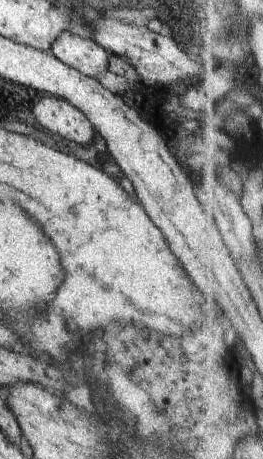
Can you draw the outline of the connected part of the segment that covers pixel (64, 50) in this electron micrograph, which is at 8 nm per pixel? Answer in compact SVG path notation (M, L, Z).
M64 31L50 47L62 63L91 78L96 78L108 68L109 53L94 40Z

